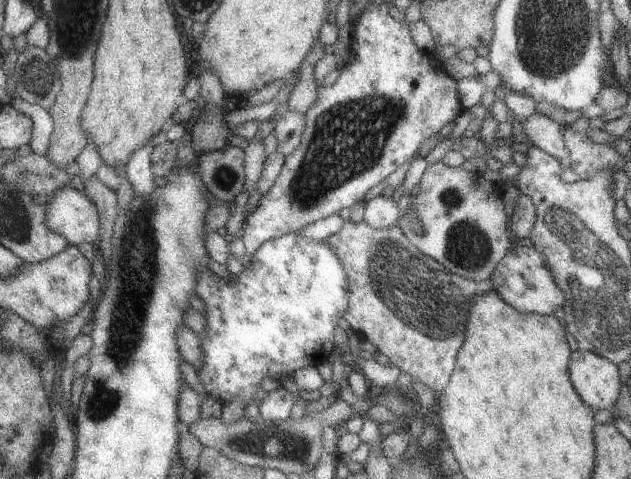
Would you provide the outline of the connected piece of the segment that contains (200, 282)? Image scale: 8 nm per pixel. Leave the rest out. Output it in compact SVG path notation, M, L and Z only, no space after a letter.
M288 233L268 239L252 254L249 265L228 281L215 275L210 269L196 269L194 293L205 304L202 318L206 328L196 336L200 347L201 363L195 369L204 392L222 406L241 402L255 403L257 407L267 393L260 388L264 376L280 380L296 369L316 367L327 360L333 348L332 335L335 320L347 305L347 278L340 261L326 240L313 241Z

